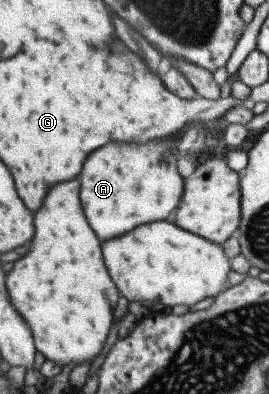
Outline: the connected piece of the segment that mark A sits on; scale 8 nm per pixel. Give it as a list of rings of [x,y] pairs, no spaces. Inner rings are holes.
[[[163,141],[103,145],[87,155],[79,173],[79,201],[85,207],[89,227],[101,241],[124,234],[136,225],[167,219],[181,194],[182,178],[175,166],[175,156]]]

